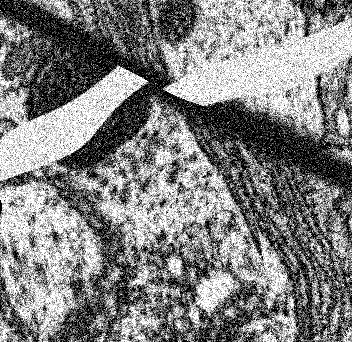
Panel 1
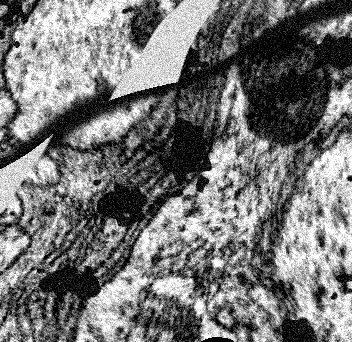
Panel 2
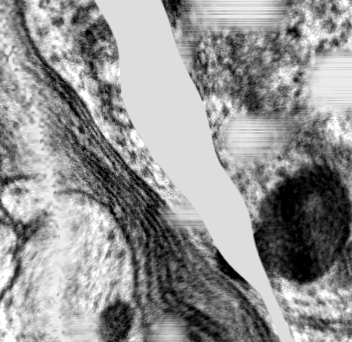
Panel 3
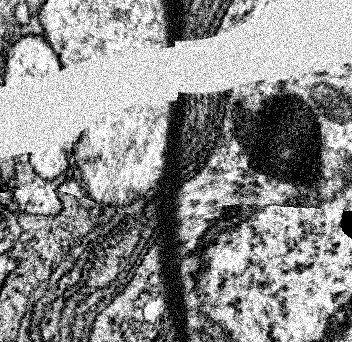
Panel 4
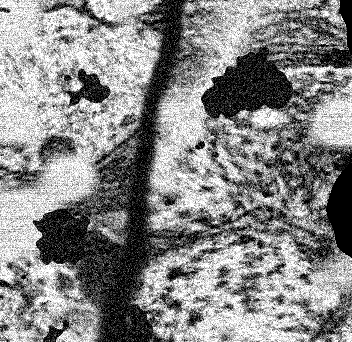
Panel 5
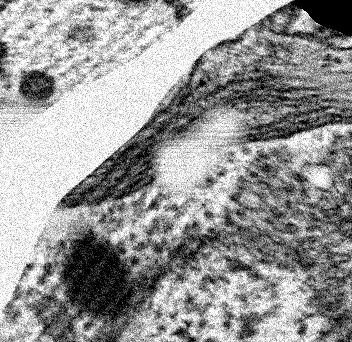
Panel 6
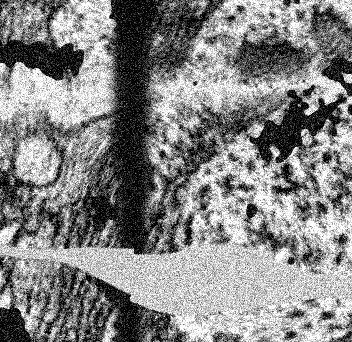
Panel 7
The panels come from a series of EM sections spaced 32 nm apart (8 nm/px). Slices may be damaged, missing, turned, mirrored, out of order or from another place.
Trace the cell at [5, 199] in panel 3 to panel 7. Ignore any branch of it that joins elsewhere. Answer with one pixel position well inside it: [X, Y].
[35, 166]

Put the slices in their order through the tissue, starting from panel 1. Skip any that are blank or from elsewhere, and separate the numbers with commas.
1, 2, 3, 4, 5, 6, 7

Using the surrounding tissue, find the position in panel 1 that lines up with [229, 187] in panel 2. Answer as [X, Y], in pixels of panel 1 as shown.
[166, 166]

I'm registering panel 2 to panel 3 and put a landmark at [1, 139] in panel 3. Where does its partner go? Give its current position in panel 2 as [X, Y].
[27, 225]

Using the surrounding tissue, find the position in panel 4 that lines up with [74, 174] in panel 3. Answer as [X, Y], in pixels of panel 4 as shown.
[89, 214]

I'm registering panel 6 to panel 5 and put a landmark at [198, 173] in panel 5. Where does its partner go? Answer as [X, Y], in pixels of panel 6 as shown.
[212, 189]

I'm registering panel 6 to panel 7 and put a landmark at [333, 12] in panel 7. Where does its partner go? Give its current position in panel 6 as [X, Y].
[32, 310]

